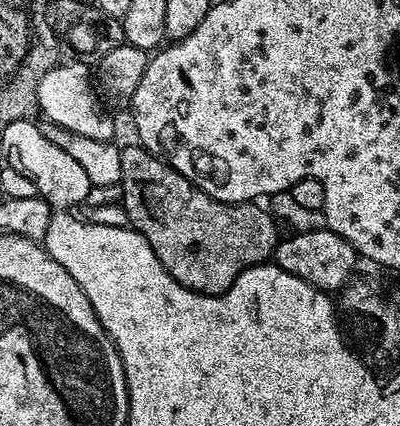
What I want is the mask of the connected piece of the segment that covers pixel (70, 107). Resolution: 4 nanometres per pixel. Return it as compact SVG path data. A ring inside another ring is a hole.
M72 60L70 64L64 62L51 69L39 81L38 100L39 111L44 114L43 117L56 126L64 127L76 135L87 136L92 140L108 142L115 139L116 126L100 104L101 99L94 83L92 70L87 63Z

